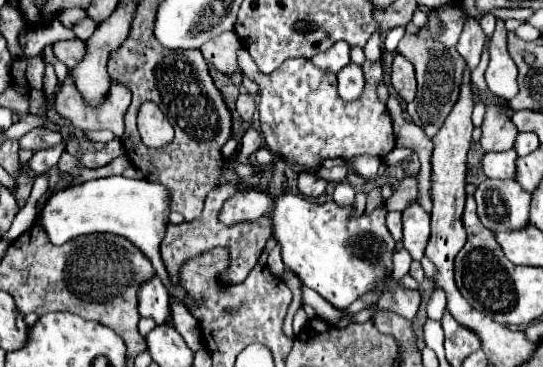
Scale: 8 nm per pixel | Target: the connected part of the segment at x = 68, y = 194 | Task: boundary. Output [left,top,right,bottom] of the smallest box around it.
[36,176,172,290]

